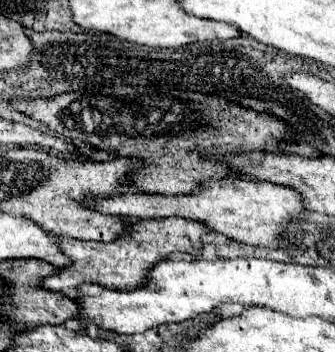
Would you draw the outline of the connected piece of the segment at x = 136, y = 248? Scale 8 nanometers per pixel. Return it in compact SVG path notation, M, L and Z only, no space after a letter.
M162 218L132 222L130 232L114 242L64 238L60 246L72 264L50 278L44 278L42 286L48 290L72 290L82 284L100 284L110 290L136 290L148 280L148 272L154 264L170 258L172 254L188 254L188 240L192 248L202 246L200 236L206 234L210 234L210 230L200 222L188 222L186 218Z

